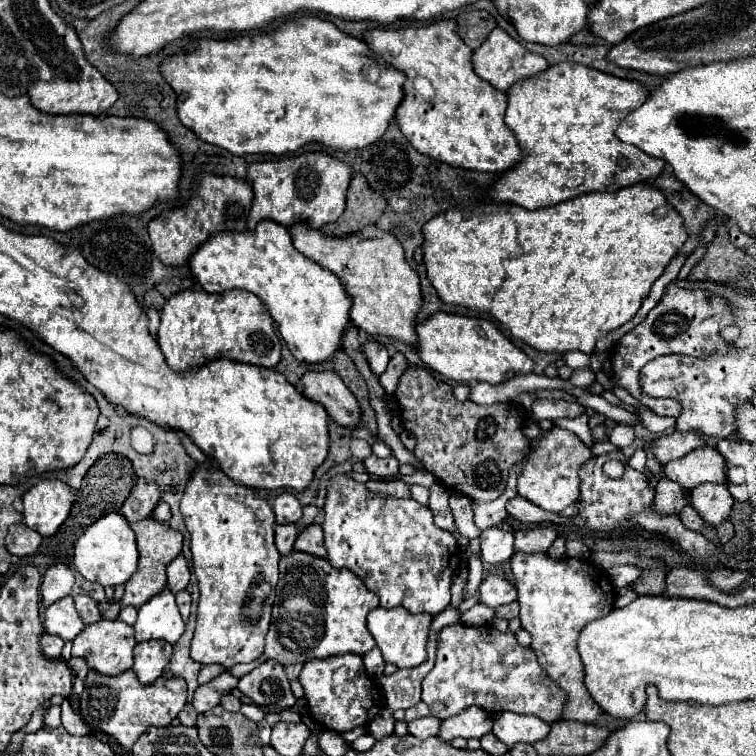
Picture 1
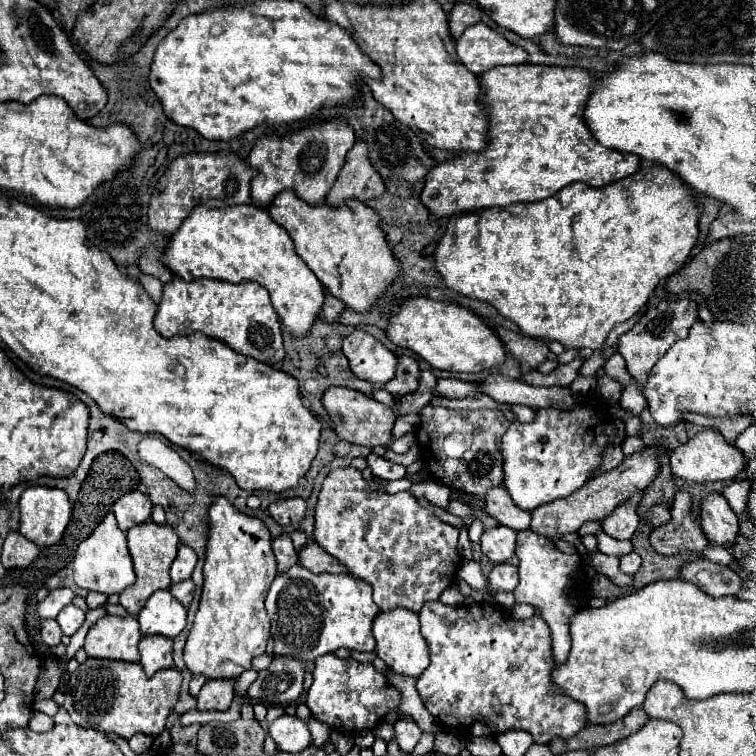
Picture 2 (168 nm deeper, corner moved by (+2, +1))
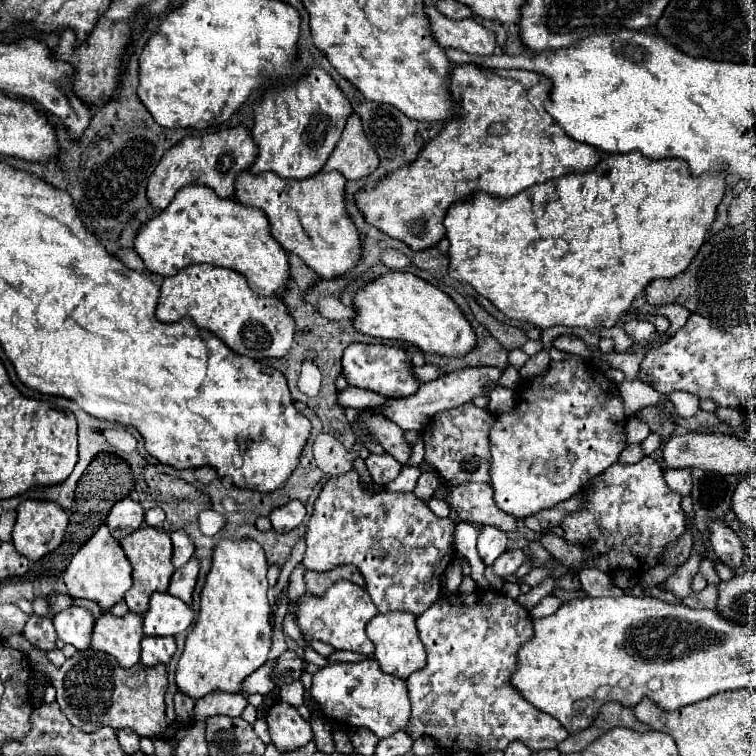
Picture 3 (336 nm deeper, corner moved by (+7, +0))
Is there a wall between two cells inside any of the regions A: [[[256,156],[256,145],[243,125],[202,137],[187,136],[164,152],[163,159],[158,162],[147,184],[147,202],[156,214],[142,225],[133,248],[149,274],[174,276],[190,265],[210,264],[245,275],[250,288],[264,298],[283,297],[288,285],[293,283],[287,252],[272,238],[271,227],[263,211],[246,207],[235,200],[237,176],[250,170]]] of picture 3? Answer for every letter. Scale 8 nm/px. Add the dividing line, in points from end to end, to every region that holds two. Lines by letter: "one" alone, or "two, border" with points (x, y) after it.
A: two, border (234, 198), (222, 198), (209, 186), (187, 184), (173, 197), (164, 210), (156, 213)

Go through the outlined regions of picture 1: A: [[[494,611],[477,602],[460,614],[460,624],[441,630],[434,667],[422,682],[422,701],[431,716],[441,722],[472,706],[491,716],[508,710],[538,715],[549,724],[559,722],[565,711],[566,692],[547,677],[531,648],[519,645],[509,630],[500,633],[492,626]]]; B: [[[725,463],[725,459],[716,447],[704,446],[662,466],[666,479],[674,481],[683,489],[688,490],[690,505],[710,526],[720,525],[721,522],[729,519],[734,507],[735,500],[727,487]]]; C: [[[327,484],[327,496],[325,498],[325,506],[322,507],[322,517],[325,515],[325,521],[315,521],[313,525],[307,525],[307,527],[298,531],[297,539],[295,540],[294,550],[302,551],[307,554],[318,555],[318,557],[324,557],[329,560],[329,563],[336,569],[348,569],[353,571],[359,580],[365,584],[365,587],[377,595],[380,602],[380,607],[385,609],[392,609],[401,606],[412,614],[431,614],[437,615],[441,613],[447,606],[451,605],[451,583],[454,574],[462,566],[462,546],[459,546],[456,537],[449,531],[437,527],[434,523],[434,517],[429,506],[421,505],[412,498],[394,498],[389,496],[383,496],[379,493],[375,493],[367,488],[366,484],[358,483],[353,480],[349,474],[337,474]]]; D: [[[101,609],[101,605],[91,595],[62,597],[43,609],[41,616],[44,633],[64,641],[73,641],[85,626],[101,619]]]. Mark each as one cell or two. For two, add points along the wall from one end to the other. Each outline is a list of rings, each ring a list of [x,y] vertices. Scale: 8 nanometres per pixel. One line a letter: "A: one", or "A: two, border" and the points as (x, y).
A: two, border (460, 623), (468, 626), (491, 626)
B: two, border (725, 482), (707, 481), (688, 490)
C: two, border (320, 521), (323, 539), (326, 557)
D: two, border (74, 598), (76, 611), (86, 625)

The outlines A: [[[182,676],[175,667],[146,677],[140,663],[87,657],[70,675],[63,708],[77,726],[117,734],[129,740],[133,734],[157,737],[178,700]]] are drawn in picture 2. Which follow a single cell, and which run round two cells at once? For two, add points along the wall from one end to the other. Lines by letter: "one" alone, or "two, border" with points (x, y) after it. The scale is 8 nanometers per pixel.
A: one

